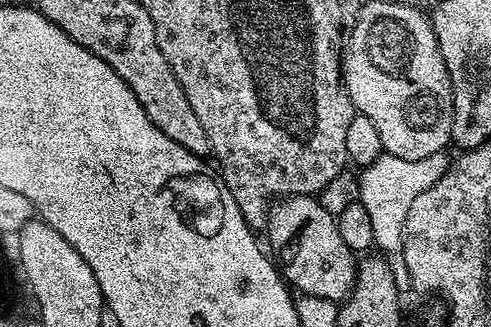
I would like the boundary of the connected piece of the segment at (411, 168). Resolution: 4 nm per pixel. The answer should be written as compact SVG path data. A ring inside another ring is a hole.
M383 152L382 156L377 157L371 165L365 166L358 177L358 201L362 203L365 211L368 213L368 219L372 221L372 232L374 234L374 245L381 250L383 254L394 255L401 254L402 244L406 238L406 220L408 219L408 210L412 208L412 203L416 200L416 195L424 195L428 187L432 187L450 168L451 158L446 158L445 152L433 153L424 159L400 159L390 153Z

